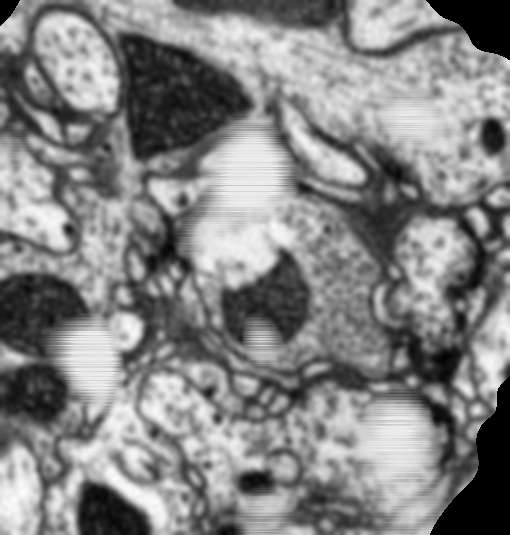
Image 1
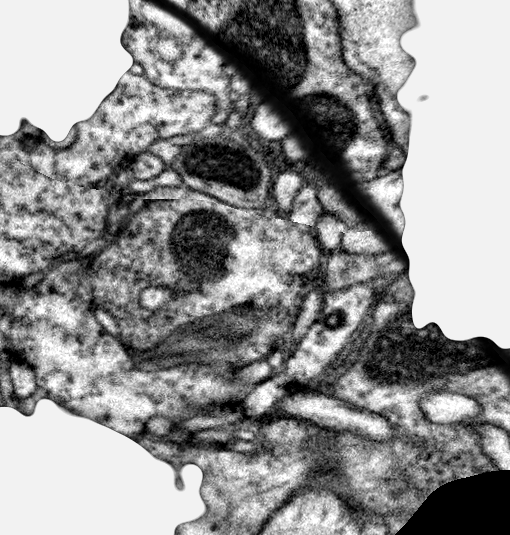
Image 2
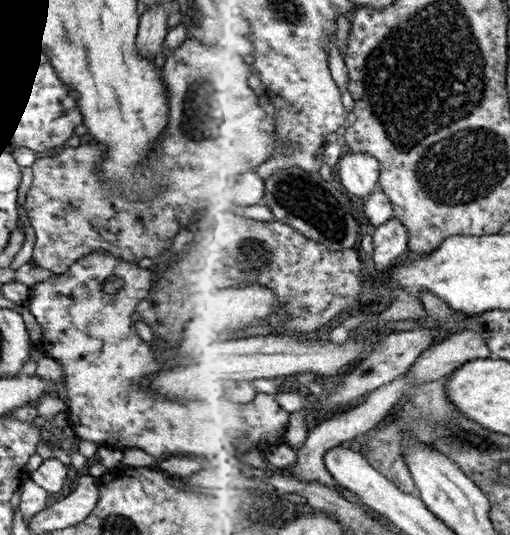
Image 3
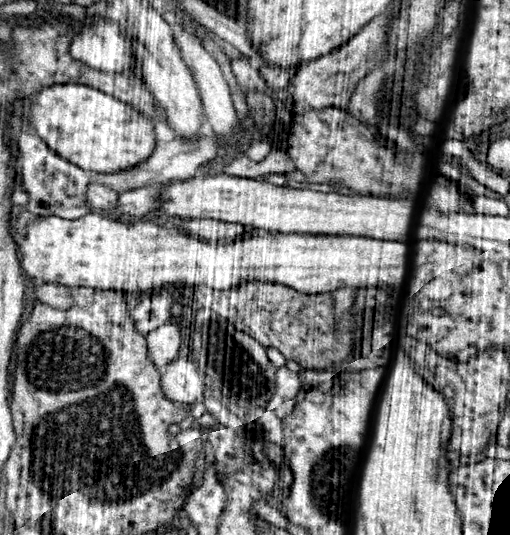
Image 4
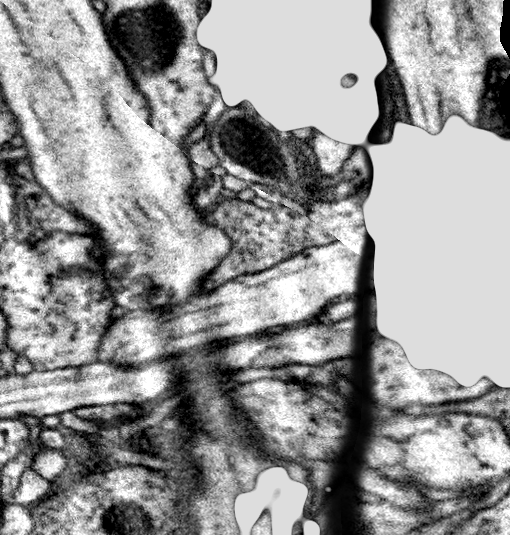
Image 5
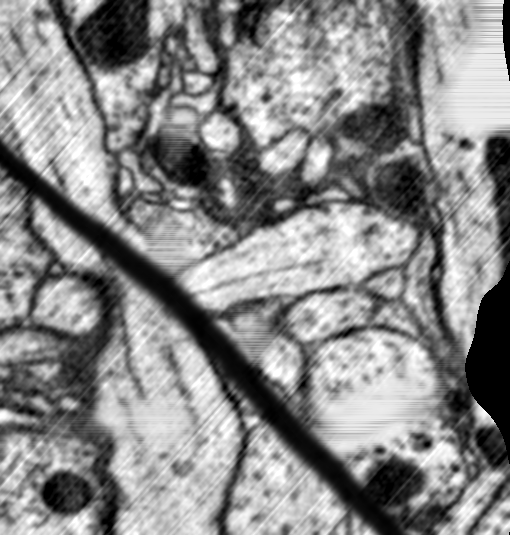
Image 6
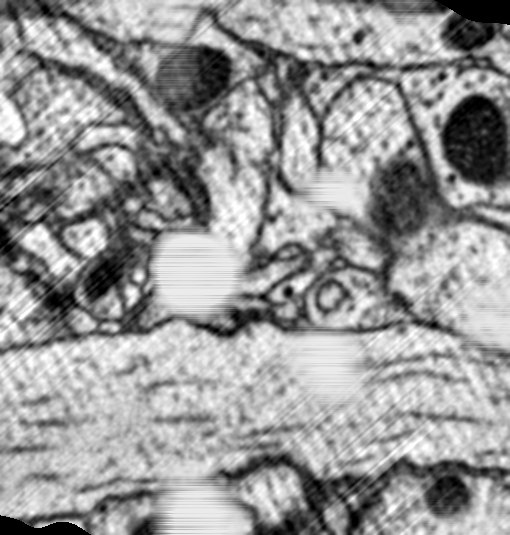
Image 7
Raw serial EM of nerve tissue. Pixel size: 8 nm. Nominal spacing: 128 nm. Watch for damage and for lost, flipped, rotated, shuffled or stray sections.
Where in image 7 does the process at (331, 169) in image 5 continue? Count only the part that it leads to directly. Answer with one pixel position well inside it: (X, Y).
(119, 161)

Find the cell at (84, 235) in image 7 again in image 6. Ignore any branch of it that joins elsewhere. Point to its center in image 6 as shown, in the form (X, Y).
(218, 132)

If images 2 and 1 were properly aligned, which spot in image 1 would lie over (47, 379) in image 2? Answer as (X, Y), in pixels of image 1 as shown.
(455, 309)

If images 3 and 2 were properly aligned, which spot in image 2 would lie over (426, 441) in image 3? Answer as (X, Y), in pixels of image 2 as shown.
(413, 369)

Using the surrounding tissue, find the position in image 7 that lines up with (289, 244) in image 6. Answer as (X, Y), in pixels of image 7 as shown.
(220, 193)

